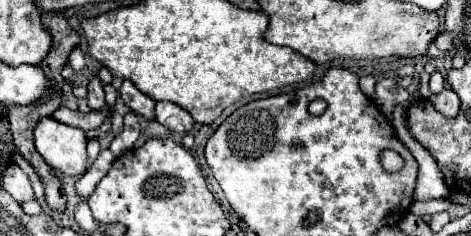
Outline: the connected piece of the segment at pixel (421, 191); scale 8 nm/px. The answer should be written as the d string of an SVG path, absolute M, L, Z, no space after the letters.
M415 99L395 107L393 111L393 129L397 133L397 139L411 151L411 155L419 163L419 177L417 177L417 187L413 193L415 201L429 201L429 199L445 199L449 195L449 189L443 181L443 173L437 167L437 161L431 157L431 153L411 137L411 133L405 127L405 109L413 103Z

